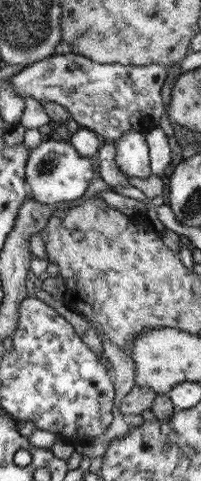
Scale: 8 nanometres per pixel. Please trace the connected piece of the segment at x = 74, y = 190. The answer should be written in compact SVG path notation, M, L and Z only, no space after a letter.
M50 137L45 138L30 150L23 171L29 196L37 203L49 205L77 199L83 195L90 179L98 176L93 157L81 157L68 142Z

